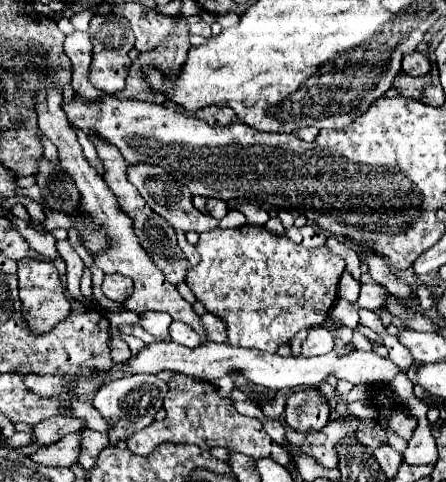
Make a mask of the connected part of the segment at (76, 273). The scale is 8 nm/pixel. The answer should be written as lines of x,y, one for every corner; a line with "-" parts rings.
68,239
57,241
57,251
59,255
65,259
67,263
67,275
69,275
69,291
75,299
81,299
81,291
79,291
79,279
81,279
81,273
83,273
83,261
81,257
77,255
77,251
71,247

